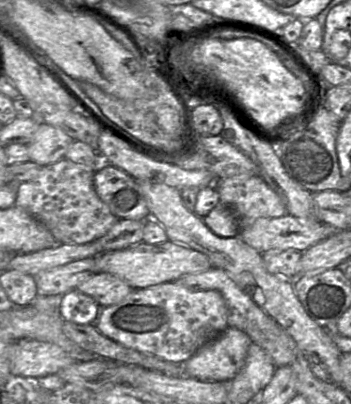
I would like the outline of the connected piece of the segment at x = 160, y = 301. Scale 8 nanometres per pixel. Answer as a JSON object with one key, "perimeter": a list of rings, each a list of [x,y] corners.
{"perimeter":[[[167,282],[133,289],[120,302],[102,307],[95,327],[126,348],[173,363],[184,363],[229,326],[227,316],[226,303],[218,291],[193,291],[176,282]]]}

